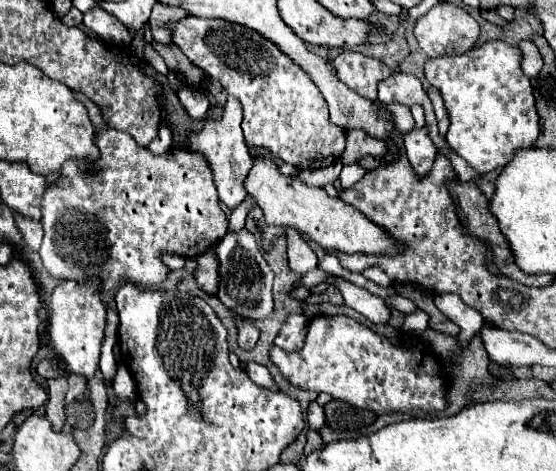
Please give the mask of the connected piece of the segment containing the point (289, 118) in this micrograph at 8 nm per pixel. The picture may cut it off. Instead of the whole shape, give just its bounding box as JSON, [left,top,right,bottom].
[167,16,345,168]

